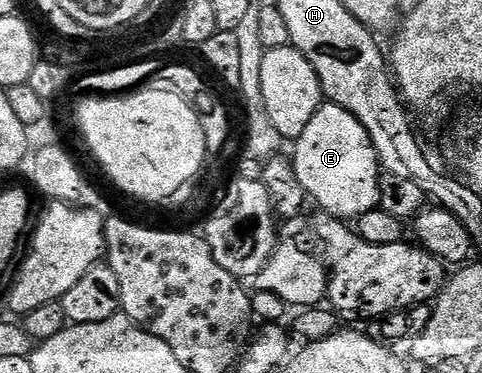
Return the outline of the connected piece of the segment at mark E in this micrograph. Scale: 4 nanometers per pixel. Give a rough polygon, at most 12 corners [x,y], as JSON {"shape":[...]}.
{"shape":[[323,103],[296,138],[293,167],[323,214],[380,205],[368,131]]}

